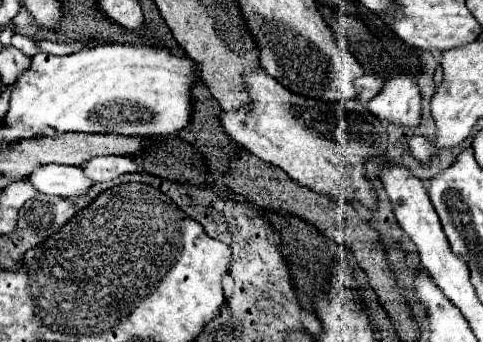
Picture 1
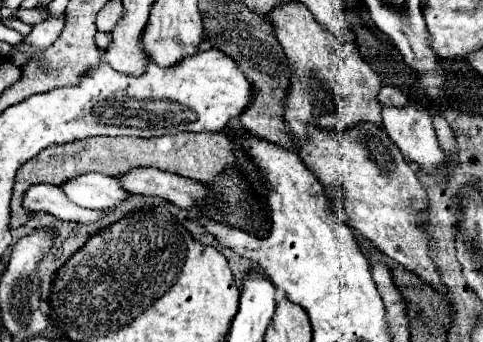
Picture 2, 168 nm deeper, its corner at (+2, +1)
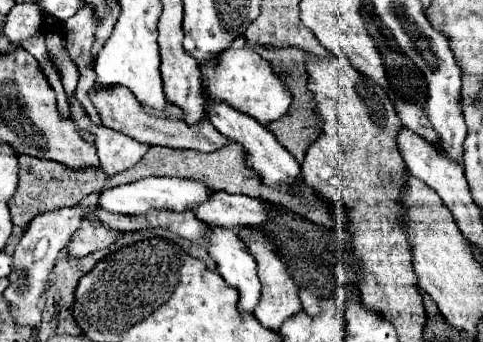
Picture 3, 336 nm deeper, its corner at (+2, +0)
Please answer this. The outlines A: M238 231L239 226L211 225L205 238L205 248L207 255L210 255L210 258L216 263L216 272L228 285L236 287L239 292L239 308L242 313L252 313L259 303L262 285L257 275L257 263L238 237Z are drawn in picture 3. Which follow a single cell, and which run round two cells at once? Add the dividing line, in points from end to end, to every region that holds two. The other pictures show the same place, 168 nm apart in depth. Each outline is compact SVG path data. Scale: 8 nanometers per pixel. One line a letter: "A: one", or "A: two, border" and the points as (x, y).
A: one

